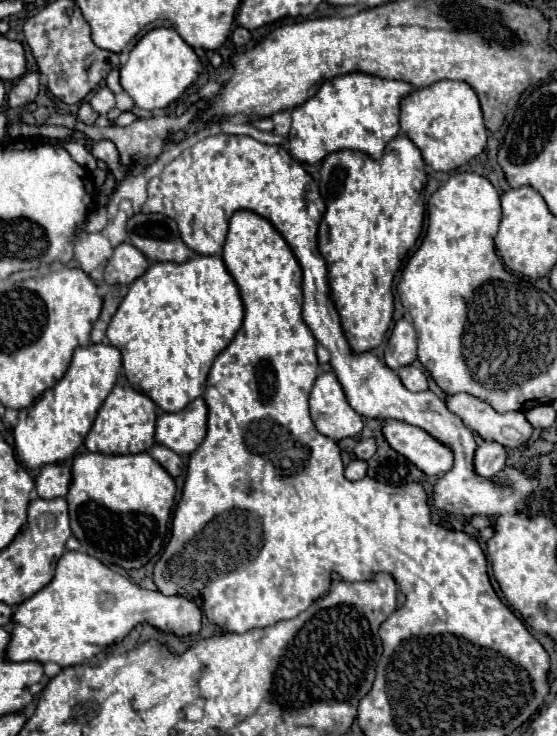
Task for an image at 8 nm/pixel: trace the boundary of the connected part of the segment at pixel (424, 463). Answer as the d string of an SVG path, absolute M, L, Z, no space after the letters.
M386 420L382 426L382 434L392 450L408 458L426 476L448 472L454 464L454 454L450 452L450 448L434 440L418 426L410 426L398 420Z

